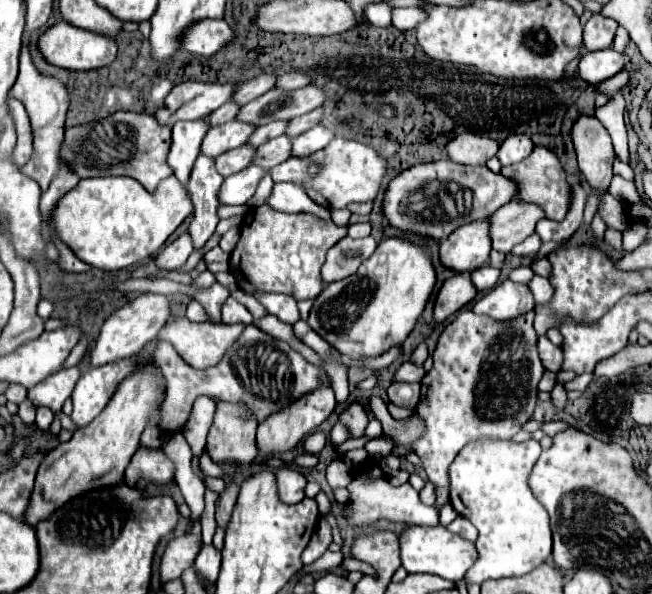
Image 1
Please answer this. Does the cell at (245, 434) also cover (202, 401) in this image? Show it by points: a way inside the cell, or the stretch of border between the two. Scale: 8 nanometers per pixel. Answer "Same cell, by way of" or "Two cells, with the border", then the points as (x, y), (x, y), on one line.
Two cells, with the border (205, 452), (206, 439), (214, 420), (217, 405)

